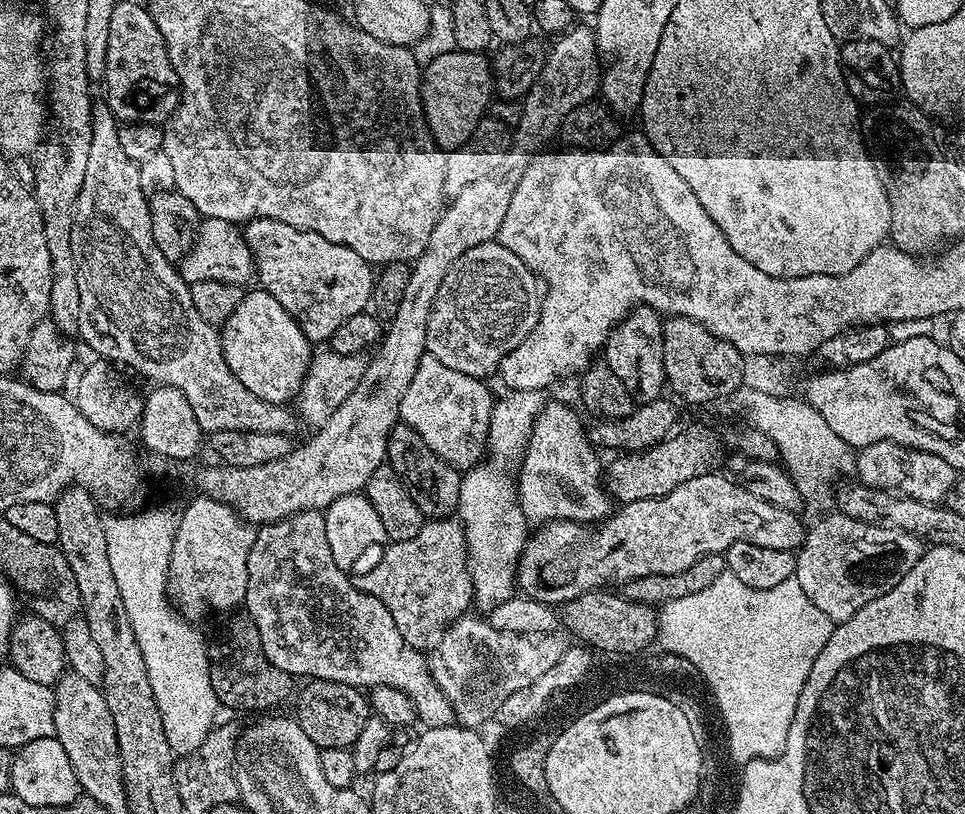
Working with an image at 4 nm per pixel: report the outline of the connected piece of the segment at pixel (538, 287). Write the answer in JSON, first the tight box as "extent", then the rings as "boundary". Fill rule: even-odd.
{"extent":[426,242,542,378],"boundary":[[[498,242],[474,246],[474,250],[466,250],[458,262],[442,278],[442,286],[438,286],[438,294],[430,306],[430,314],[426,322],[427,355],[438,358],[442,366],[450,366],[450,370],[458,370],[467,376],[488,378],[500,367],[502,358],[510,354],[534,330],[540,317],[540,301],[542,299],[542,281],[536,273],[530,271],[526,262],[518,258],[518,254],[510,254],[506,246]]]}

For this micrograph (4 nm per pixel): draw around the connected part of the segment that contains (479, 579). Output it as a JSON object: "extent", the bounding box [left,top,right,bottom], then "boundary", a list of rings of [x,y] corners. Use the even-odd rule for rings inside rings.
{"extent":[457,391,546,614],"boundary":[[[509,391],[495,401],[490,414],[490,426],[488,427],[488,442],[486,452],[488,457],[481,460],[473,468],[463,473],[460,481],[460,493],[458,494],[457,519],[463,526],[464,537],[467,540],[468,569],[471,571],[473,601],[475,607],[481,613],[487,614],[502,602],[514,594],[517,563],[520,561],[521,550],[525,546],[528,537],[528,521],[520,504],[518,491],[518,469],[520,458],[528,448],[528,439],[533,426],[540,413],[544,411],[546,403],[545,393],[538,392],[514,392]]]}

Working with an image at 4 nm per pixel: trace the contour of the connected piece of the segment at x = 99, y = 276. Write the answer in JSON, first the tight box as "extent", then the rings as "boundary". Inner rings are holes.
{"extent":[72,103,297,437],"boundary":[[[97,103],[92,110],[90,159],[86,162],[86,178],[82,178],[82,190],[76,199],[72,227],[78,294],[82,294],[82,302],[78,306],[78,336],[96,351],[97,357],[117,365],[125,364],[141,372],[146,379],[153,380],[153,385],[165,384],[182,390],[186,402],[190,402],[194,410],[194,418],[198,418],[198,426],[202,426],[206,434],[242,430],[295,437],[297,413],[291,407],[266,402],[258,398],[258,394],[250,394],[250,390],[246,390],[246,386],[234,378],[222,354],[219,331],[206,322],[198,310],[194,310],[190,285],[181,278],[177,265],[165,258],[162,250],[158,250],[150,226],[149,199],[142,190],[140,165],[126,158],[126,153],[118,143],[119,129],[120,124],[107,103]]]}

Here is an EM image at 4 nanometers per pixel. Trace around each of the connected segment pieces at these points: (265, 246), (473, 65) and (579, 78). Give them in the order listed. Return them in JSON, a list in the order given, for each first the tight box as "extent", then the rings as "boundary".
[{"extent":[243,218,374,342],"boundary":[[[258,218],[249,220],[243,225],[246,246],[250,246],[250,254],[256,263],[255,279],[260,280],[259,287],[269,292],[279,302],[282,310],[298,322],[302,334],[310,342],[316,340],[331,341],[334,330],[346,322],[346,318],[354,318],[354,314],[365,311],[370,298],[374,279],[373,265],[368,264],[350,246],[342,246],[338,242],[326,242],[322,234],[314,234],[306,230],[298,230],[294,226],[286,226],[286,222],[274,222],[274,218]]]},{"extent":[420,49,494,151],"boundary":[[[456,49],[434,58],[423,69],[420,93],[423,96],[424,117],[436,145],[444,151],[464,145],[487,113],[486,106],[494,94],[494,74],[491,61],[485,58],[481,52]]]},{"extent":[514,26,602,154],"boundary":[[[573,26],[559,37],[560,40],[551,49],[547,49],[544,57],[544,65],[538,74],[538,78],[530,86],[530,90],[524,93],[520,108],[520,125],[517,126],[514,144],[521,148],[527,154],[535,153],[537,150],[543,149],[544,144],[552,135],[561,131],[566,114],[570,114],[570,110],[574,110],[578,106],[589,103],[597,95],[600,78],[602,75],[602,60],[596,50],[596,33],[591,27],[579,28]]]}]

